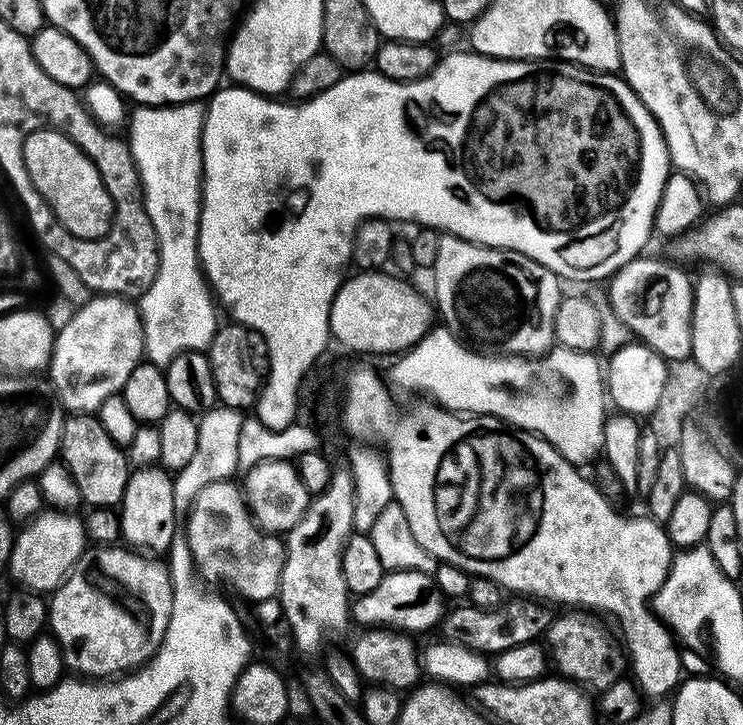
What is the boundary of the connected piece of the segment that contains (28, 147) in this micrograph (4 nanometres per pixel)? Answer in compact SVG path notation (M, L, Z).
M53 127L30 133L26 138L24 156L30 181L63 228L83 240L101 240L108 235L114 215L112 193L108 192L105 177L97 170L95 162L67 133Z

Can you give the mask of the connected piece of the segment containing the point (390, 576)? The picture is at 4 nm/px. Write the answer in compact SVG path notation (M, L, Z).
M385 571L384 577L374 590L357 595L350 604L350 616L365 629L390 628L398 632L417 634L437 627L444 618L446 597L434 586L429 573L418 571Z

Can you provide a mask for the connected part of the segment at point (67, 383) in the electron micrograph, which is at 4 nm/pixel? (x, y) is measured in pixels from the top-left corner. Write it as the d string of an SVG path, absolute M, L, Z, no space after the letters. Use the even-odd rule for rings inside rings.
M107 294L93 295L64 325L59 325L56 340L52 344L52 360L46 372L54 389L54 395L61 405L72 414L95 413L106 398L117 395L123 389L126 378L134 366L142 363L144 356L144 327L140 321L140 309L131 299Z

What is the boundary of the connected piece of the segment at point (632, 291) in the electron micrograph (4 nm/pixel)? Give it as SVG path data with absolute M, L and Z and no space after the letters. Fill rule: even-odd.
M641 254L619 268L607 281L607 307L634 334L639 343L652 348L664 360L680 360L692 355L693 281L676 276L677 265Z

